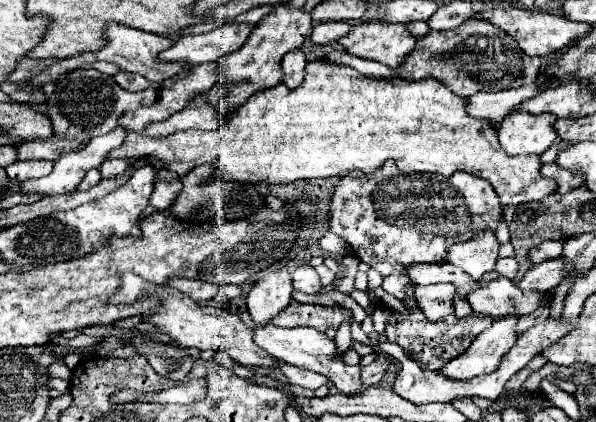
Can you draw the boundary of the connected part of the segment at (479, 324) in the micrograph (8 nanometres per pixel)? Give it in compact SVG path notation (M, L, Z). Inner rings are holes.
M407 288L407 298L403 300L403 304L407 310L405 314L389 308L389 318L385 326L387 340L393 344L399 344L403 352L409 358L413 358L423 370L441 370L447 362L461 356L473 344L473 340L495 322L491 316L481 316L479 312L471 312L467 318L457 318L455 314L449 314L443 320L431 322L425 318L421 308L415 304L413 292L409 288ZM471 334L473 334L473 340L471 340Z

